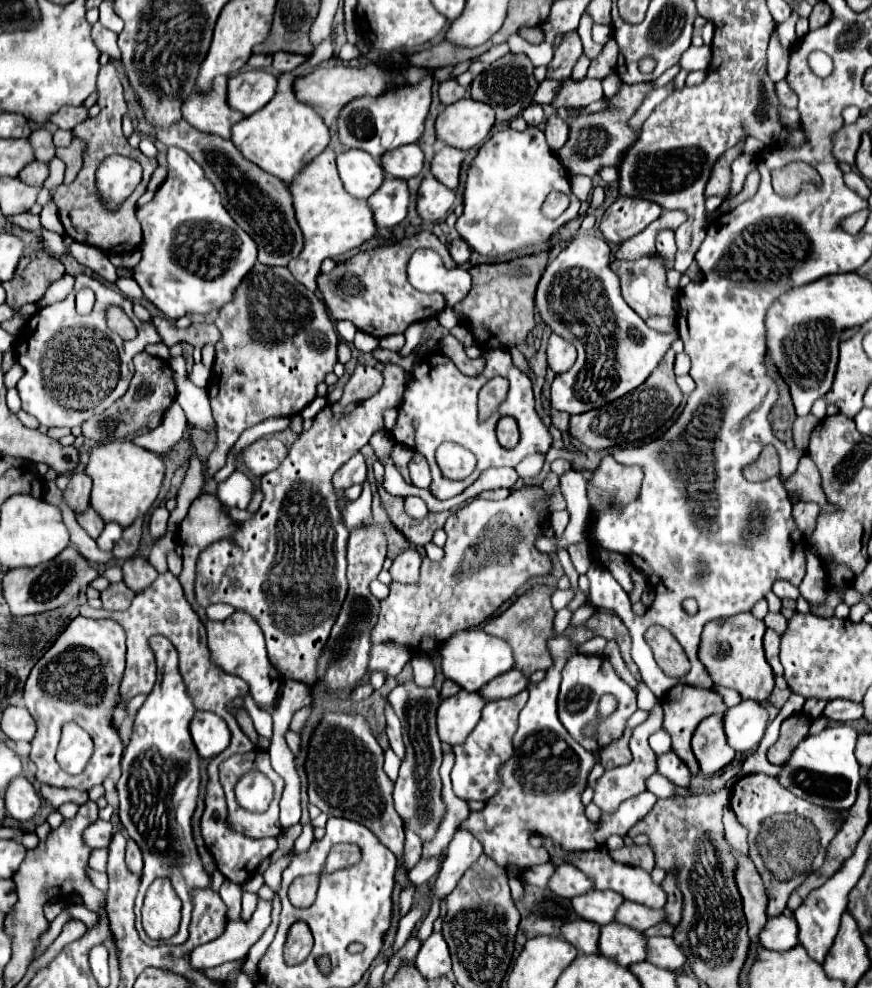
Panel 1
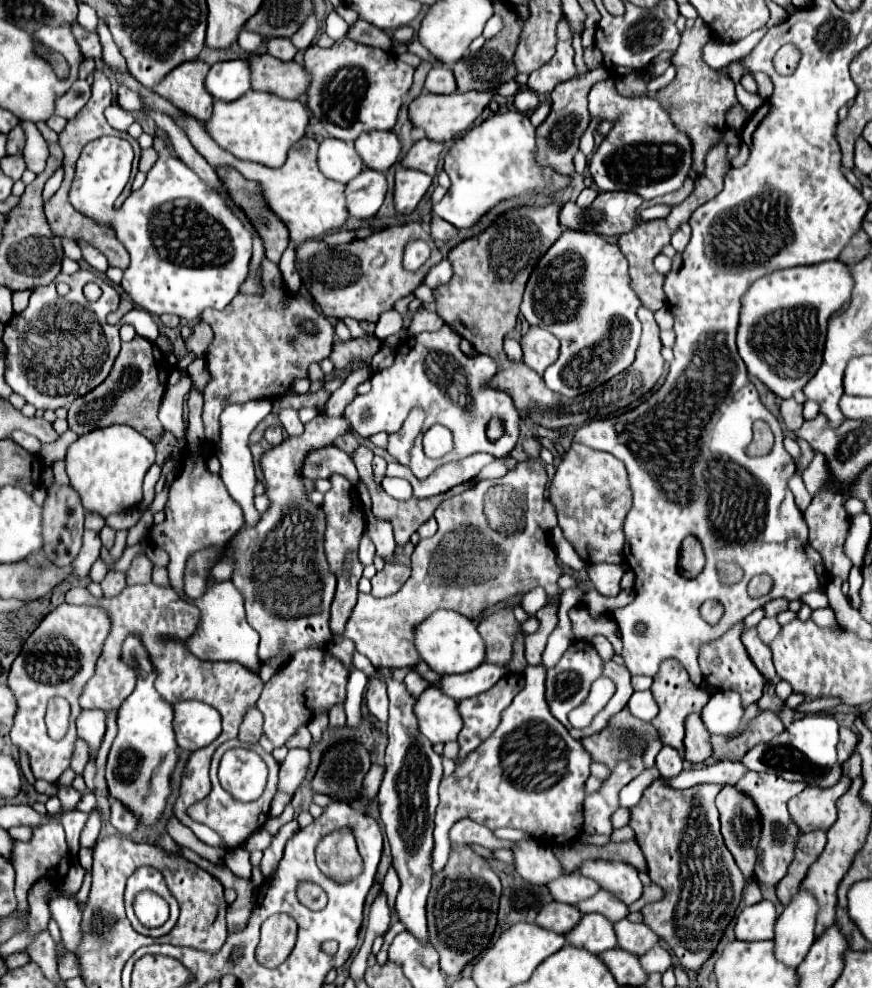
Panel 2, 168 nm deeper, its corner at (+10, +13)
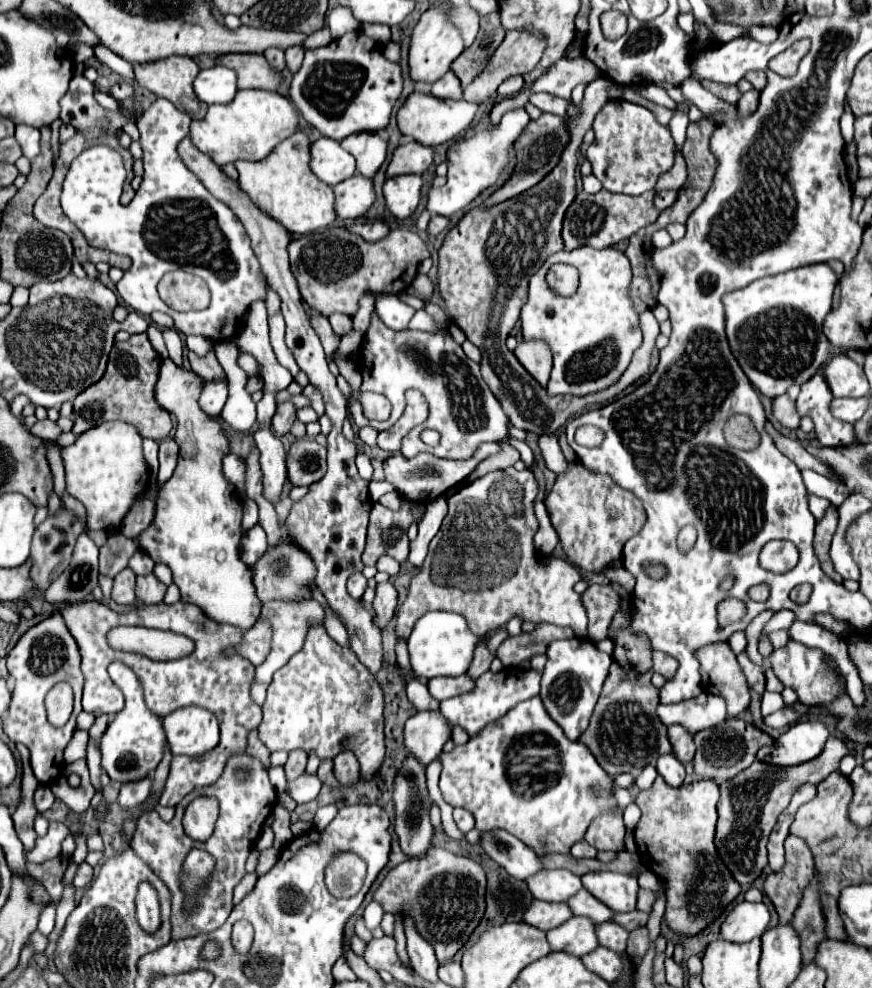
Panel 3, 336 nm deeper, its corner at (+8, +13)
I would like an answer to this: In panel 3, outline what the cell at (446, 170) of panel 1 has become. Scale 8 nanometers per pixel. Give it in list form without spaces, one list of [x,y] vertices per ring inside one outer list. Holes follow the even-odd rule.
[[[409,141],[405,145],[399,145],[393,151],[391,163],[385,171],[385,177],[395,175],[407,175],[407,173],[423,173],[433,163],[433,149],[419,145],[417,141]]]

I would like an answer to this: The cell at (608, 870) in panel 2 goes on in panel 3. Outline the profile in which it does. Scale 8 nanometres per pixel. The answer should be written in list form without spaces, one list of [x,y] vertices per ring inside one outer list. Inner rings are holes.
[[[603,871],[603,873],[583,875],[581,883],[603,905],[609,905],[609,909],[635,911],[635,901],[637,901],[637,891],[639,891],[639,883],[635,877]]]

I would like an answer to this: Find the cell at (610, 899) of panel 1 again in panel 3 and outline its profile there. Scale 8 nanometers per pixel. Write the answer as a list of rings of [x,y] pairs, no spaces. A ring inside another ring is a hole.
[[[543,869],[525,879],[527,889],[541,901],[567,901],[583,885],[581,879],[567,869]]]

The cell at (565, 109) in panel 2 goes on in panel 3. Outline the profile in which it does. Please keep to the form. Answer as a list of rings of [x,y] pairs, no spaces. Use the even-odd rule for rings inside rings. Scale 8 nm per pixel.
[[[541,113],[541,117],[537,121],[529,121],[529,125],[525,127],[525,133],[521,133],[517,145],[513,147],[515,157],[517,157],[517,165],[515,165],[513,173],[491,197],[487,197],[481,203],[481,207],[493,207],[493,205],[497,205],[501,201],[507,201],[511,197],[517,197],[519,193],[537,185],[559,163],[567,141],[569,141],[569,133],[565,129],[565,117],[559,117],[559,115],[553,115],[553,113]]]

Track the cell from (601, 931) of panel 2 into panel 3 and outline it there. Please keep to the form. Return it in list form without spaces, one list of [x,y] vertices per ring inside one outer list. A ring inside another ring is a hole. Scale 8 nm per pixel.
[[[571,917],[557,929],[547,931],[549,945],[553,945],[553,951],[563,951],[583,957],[585,953],[597,947],[597,937],[593,927],[595,927],[593,921],[589,921],[587,917]]]

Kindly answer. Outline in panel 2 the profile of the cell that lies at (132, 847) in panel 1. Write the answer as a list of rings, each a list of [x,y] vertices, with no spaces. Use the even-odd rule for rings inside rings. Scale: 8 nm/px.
[[[115,801],[111,805],[111,825],[123,835],[131,835],[137,829],[137,817],[119,801]]]

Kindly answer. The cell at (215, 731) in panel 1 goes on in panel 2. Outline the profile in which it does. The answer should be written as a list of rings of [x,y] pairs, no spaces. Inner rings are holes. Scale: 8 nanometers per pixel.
[[[181,701],[181,703],[175,703],[173,709],[175,709],[173,729],[175,729],[177,743],[179,743],[181,749],[197,751],[199,747],[207,747],[209,743],[213,743],[219,737],[219,733],[221,733],[221,715],[213,707],[209,707],[201,701]]]

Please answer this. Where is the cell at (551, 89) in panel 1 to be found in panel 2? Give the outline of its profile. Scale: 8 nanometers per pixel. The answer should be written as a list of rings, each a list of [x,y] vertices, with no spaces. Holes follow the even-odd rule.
[[[508,81],[495,87],[495,89],[489,89],[489,91],[479,92],[479,91],[467,91],[467,93],[451,93],[451,95],[431,95],[431,93],[421,93],[411,105],[409,105],[409,117],[413,121],[415,127],[421,127],[425,129],[427,137],[433,139],[433,141],[451,141],[453,137],[465,133],[473,123],[475,119],[483,113],[483,109],[487,107],[489,99],[494,96],[514,96],[519,91],[518,84],[514,81]]]

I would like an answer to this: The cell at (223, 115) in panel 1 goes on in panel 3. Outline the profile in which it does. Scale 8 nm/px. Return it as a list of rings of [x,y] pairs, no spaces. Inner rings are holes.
[[[173,55],[173,57],[161,59],[161,61],[145,63],[145,65],[133,65],[133,73],[135,73],[135,81],[137,81],[139,87],[143,87],[143,89],[147,89],[147,91],[151,91],[159,97],[169,99],[177,109],[189,113],[191,119],[203,119],[205,117],[207,105],[203,101],[199,101],[195,91],[193,91],[193,79],[197,77],[199,67],[191,57]]]

